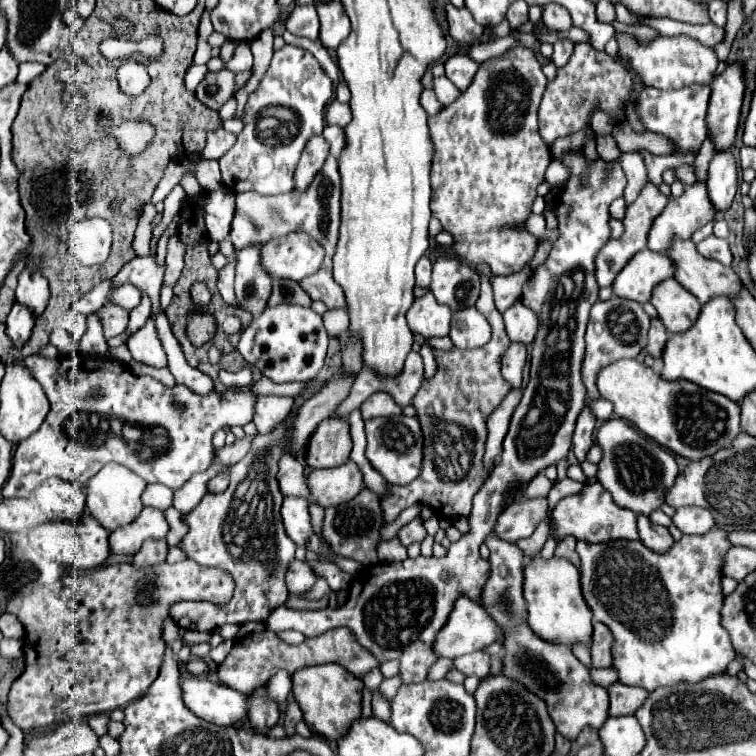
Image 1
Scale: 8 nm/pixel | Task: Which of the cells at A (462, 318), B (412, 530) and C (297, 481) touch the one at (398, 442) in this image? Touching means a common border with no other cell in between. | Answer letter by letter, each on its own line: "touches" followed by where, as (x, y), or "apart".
A: apart
B: apart
C: apart

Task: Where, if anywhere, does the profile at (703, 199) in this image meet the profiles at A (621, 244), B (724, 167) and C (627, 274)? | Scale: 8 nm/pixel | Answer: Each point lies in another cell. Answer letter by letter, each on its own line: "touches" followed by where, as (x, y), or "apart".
A: touches (653, 221)
B: touches (710, 198)
C: touches (655, 251)

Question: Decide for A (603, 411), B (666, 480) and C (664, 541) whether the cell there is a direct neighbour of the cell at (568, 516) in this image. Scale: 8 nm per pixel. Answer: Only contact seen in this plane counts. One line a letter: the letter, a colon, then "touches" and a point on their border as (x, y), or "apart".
A: apart
B: touches (613, 499)
C: touches (637, 526)

